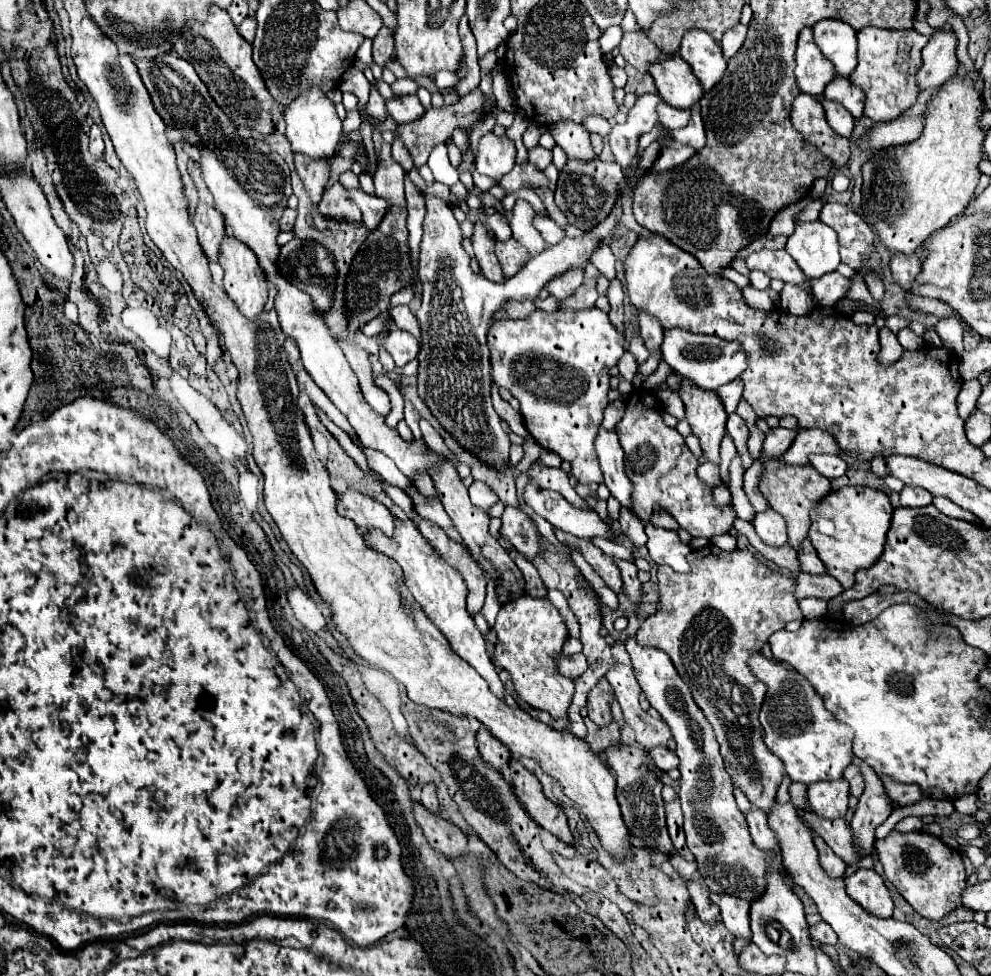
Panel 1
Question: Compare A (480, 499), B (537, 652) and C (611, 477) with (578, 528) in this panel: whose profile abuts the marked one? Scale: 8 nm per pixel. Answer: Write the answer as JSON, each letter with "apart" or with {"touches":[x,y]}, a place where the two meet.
{"A":"apart","B":"apart","C":"apart"}

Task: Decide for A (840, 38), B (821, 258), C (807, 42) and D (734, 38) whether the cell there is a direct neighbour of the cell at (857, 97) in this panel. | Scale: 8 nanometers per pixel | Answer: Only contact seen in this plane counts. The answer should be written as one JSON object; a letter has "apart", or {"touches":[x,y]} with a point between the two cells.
{"A":{"touches":[842,76]},"B":"apart","C":{"touches":[826,85]},"D":"apart"}

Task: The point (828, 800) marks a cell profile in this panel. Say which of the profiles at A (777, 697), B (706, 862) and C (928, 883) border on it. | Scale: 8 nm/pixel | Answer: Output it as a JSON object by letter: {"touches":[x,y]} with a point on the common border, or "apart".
{"A":{"touches":[825,780]},"B":"apart","C":"apart"}

